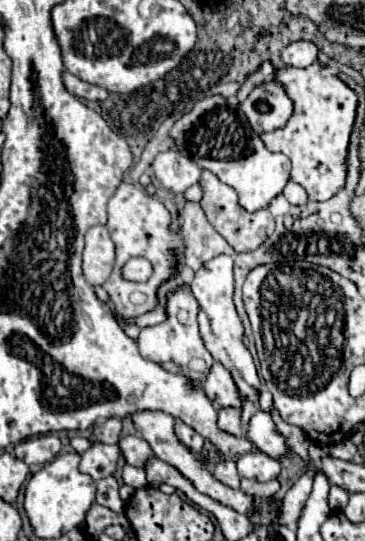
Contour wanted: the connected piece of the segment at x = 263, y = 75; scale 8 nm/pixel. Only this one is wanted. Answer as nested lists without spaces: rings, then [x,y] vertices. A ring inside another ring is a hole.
[[[263,61],[263,63],[259,65],[259,69],[257,69],[255,73],[251,73],[251,75],[245,79],[245,83],[239,87],[239,93],[237,93],[239,101],[245,101],[247,95],[249,95],[255,87],[271,81],[271,79],[273,79],[273,73],[275,73],[275,69],[273,69],[271,61]]]

